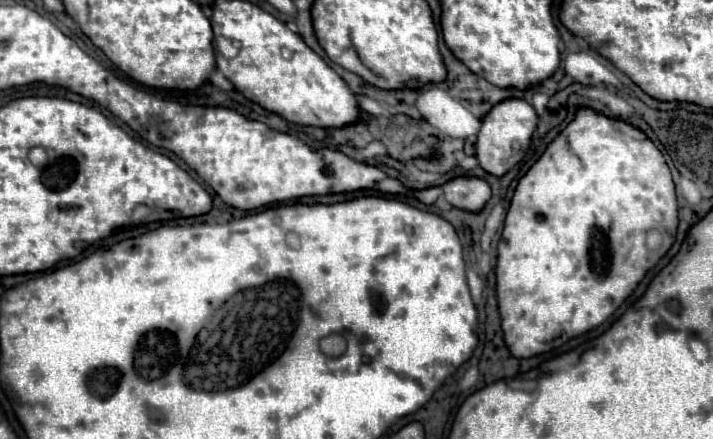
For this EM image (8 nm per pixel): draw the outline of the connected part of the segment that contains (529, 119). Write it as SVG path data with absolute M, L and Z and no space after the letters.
M517 98L499 102L499 106L495 106L495 110L491 110L491 114L487 114L481 122L481 130L479 130L477 144L475 144L479 166L487 174L493 174L497 178L507 174L521 160L521 156L529 150L537 124L539 124L539 116L535 114L531 104L517 100Z

